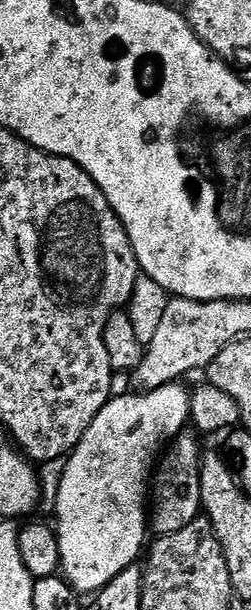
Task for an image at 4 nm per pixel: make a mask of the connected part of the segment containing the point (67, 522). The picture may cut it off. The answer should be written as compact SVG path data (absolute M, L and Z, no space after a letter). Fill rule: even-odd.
M173 383L147 393L129 391L123 397L111 397L100 415L92 419L80 443L65 458L64 475L58 484L56 532L62 560L60 573L69 581L75 593L101 593L112 583L112 579L116 579L116 575L120 575L120 571L143 556L148 534L148 490L152 485L156 462L164 446L179 436L190 420L191 390L182 385Z

